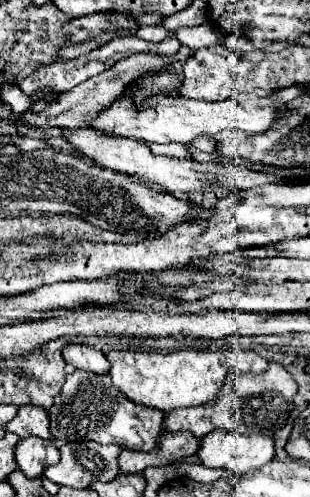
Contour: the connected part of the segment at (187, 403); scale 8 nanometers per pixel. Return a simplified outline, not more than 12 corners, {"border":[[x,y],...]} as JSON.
{"border":[[110,351],[130,401],[164,413],[212,401],[256,351]]}

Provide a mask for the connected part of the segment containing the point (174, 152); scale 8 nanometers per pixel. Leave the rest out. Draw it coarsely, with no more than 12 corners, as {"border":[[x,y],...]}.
{"border":[[181,143],[149,144],[156,155],[191,158]]}

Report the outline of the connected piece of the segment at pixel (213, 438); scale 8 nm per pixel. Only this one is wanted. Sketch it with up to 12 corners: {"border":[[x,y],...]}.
{"border":[[212,431],[206,467],[244,475],[274,459],[268,435]]}

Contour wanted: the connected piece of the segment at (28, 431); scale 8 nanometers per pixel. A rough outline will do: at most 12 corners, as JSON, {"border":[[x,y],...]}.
{"border":[[34,405],[20,407],[8,423],[22,439],[38,435],[52,439],[48,411]]}

